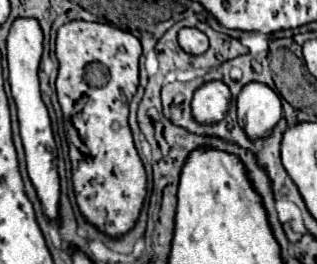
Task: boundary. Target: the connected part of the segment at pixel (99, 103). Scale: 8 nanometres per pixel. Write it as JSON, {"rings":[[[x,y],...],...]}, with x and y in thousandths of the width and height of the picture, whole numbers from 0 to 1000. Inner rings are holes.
{"rings":[[[230,76],[208,95],[196,95],[189,110],[183,110],[183,125],[177,125],[177,178],[174,178],[174,205],[177,216],[183,216],[183,239],[189,239],[189,269],[183,269],[183,299],[177,299],[177,345],[183,345],[183,383],[189,383],[189,405],[199,428],[199,439],[205,451],[221,447],[221,458],[227,458],[227,473],[240,481],[240,496],[246,496],[246,511],[252,511],[252,534],[271,549],[271,572],[278,580],[259,580],[252,564],[221,564],[221,610],[227,610],[227,693],[233,693],[233,723],[240,723],[240,761],[246,761],[246,784],[252,784],[252,799],[259,799],[259,814],[271,822],[271,837],[278,845],[290,845],[297,860],[309,860],[322,883],[334,883],[341,898],[379,898],[379,890],[391,890],[391,883],[404,883],[416,860],[423,860],[423,845],[429,845],[429,830],[435,830],[435,814],[442,814],[442,792],[448,792],[448,769],[454,769],[454,746],[461,746],[461,648],[454,648],[454,625],[448,625],[448,610],[442,610],[442,595],[435,595],[435,580],[429,580],[429,557],[423,557],[423,542],[416,542],[416,504],[410,504],[410,481],[404,481],[404,390],[410,390],[410,375],[416,375],[416,360],[429,352],[429,337],[435,337],[435,223],[442,223],[442,212],[448,208],[448,170],[442,163],[442,152],[416,125],[404,117],[391,117],[385,110],[375,110],[372,102],[363,102],[356,95],[347,95],[347,87],[303,87],[303,83],[274,83],[262,76]],[[290,231],[309,231],[309,239],[328,239],[334,254],[341,254],[341,269],[347,269],[347,307],[328,322],[328,330],[315,330],[315,337],[284,337],[278,322],[271,322],[271,307],[265,307],[265,254],[278,246],[278,239],[290,239]]]}

